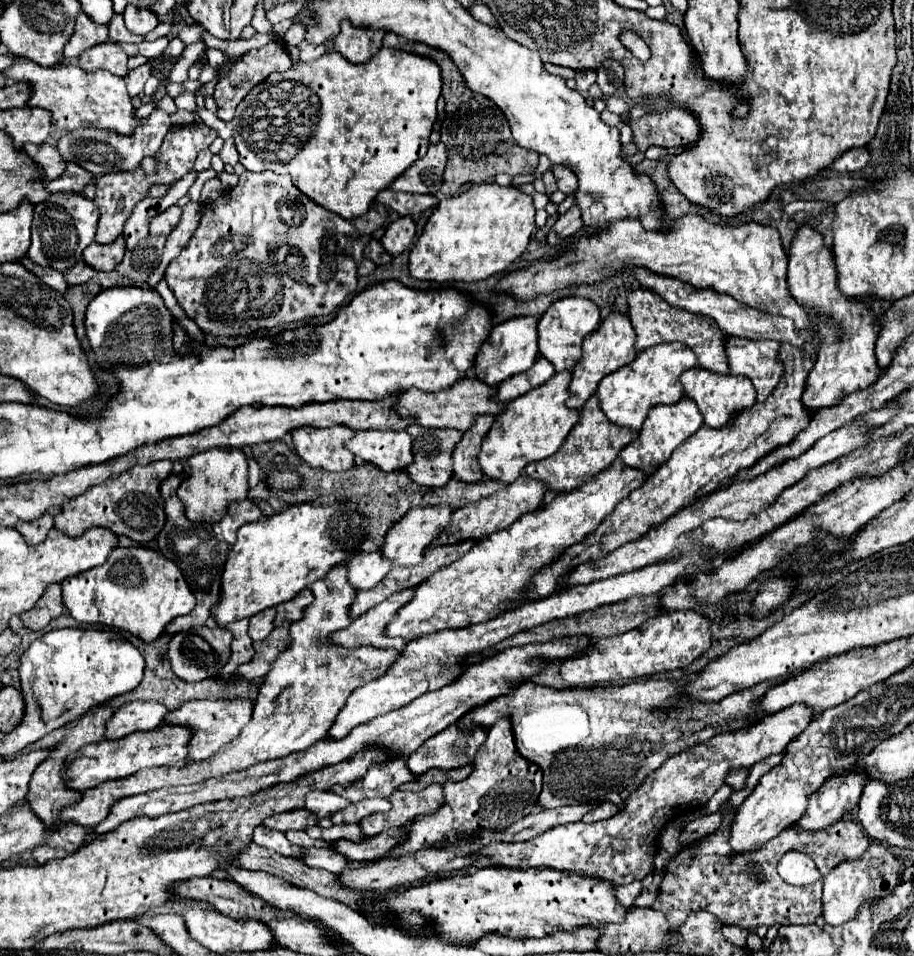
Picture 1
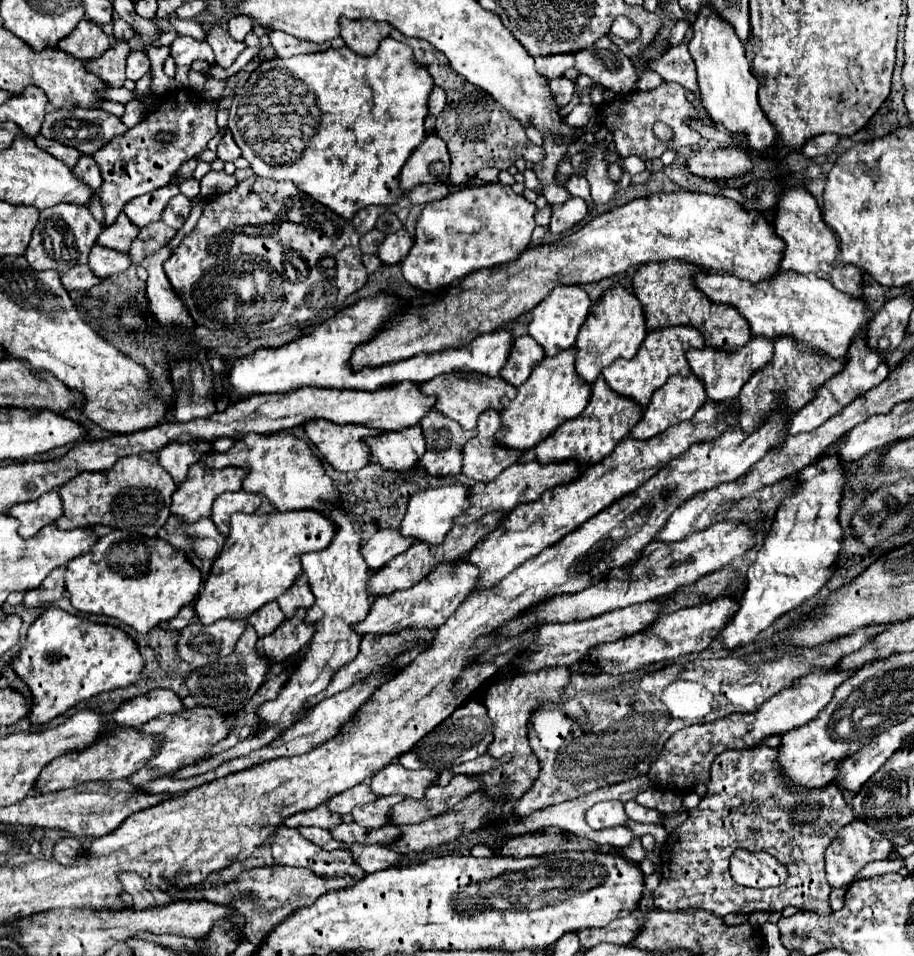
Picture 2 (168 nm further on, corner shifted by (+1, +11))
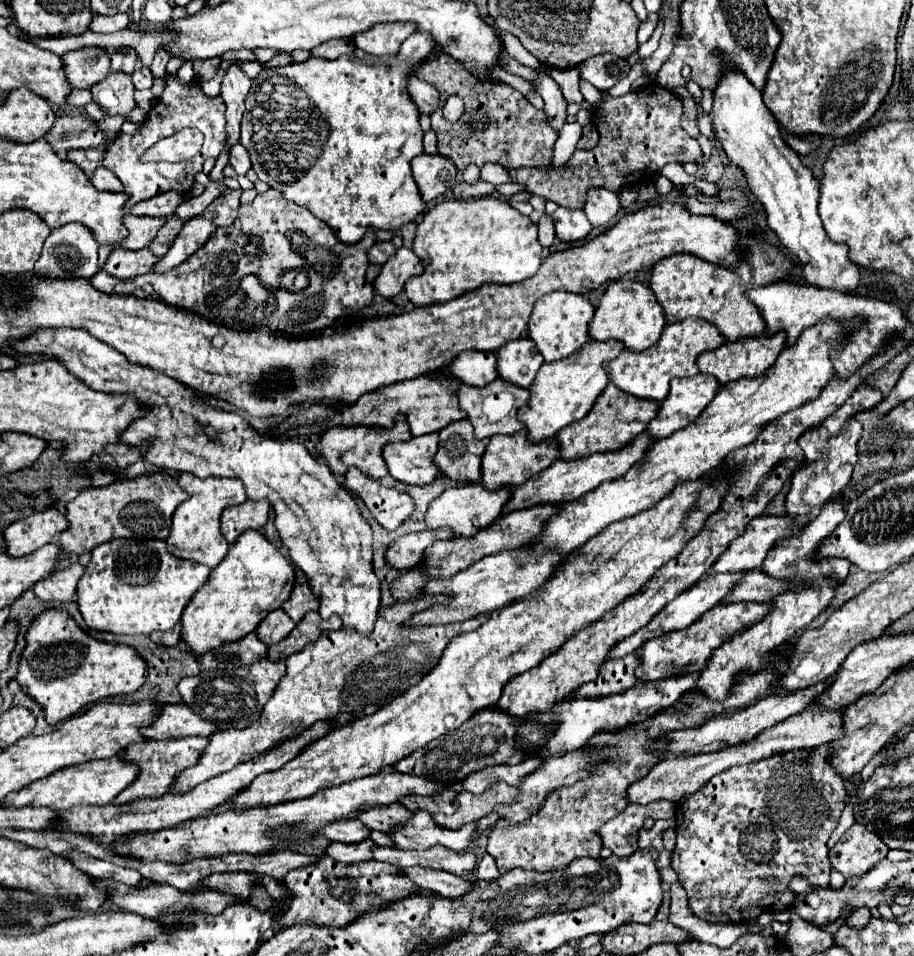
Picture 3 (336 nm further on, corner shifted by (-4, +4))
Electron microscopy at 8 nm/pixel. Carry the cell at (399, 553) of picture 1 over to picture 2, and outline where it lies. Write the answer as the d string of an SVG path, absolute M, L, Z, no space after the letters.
M455 484L455 486L443 486L443 488L429 488L425 492L419 492L419 494L411 496L407 512L401 520L399 532L403 536L409 536L409 538L417 540L417 542L439 546L443 542L445 534L453 528L453 518L463 514L469 508L467 492L469 492L469 488L465 488L461 484Z

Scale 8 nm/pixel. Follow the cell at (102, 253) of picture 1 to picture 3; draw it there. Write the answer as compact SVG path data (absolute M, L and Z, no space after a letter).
M132 213L126 215L124 225L128 229L128 239L122 243L124 249L144 249L150 245L158 229L166 223L166 217L136 217Z

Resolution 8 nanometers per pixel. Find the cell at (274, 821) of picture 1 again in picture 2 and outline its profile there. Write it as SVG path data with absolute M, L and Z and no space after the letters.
M319 804L317 808L309 810L309 812L297 812L297 816L289 816L289 820L285 820L285 826L289 826L289 828L297 828L297 826L333 828L337 824L341 824L341 816L331 812L325 804Z

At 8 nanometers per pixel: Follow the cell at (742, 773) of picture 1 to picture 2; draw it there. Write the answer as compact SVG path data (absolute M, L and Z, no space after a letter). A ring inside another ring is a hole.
M761 744L759 748L747 750L725 750L711 766L711 782L707 786L707 794L697 808L687 814L687 820L675 828L667 842L661 848L661 884L653 892L655 908L661 910L687 910L687 908L703 908L711 910L715 916L725 916L729 912L751 914L751 912L783 910L795 906L799 910L811 910L821 916L831 914L829 908L829 884L825 880L825 850L837 838L837 832L855 820L853 808L843 800L841 790L835 784L815 790L789 792L785 790L783 780L777 778L779 768L775 766L777 750ZM737 848L747 850L765 850L787 866L788 878L783 886L753 890L741 888L733 882L729 874L729 856Z

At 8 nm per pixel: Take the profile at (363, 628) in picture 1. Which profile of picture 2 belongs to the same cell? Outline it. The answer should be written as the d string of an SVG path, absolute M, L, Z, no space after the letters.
M447 562L439 564L425 576L425 580L417 582L413 588L407 588L405 592L393 592L389 596L379 596L369 610L369 616L353 626L357 634L399 634L405 628L429 628L437 630L445 620L457 610L457 606L471 594L477 580L477 568L461 562Z

